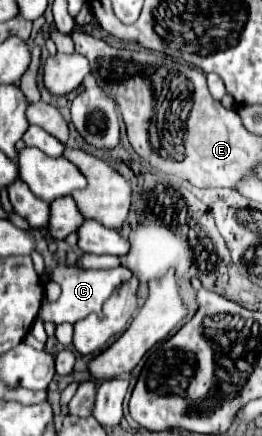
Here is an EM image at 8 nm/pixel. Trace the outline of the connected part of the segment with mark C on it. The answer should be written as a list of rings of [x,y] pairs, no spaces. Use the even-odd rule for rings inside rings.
[[[56,264],[50,270],[50,280],[56,282],[62,288],[62,294],[56,302],[50,302],[40,310],[40,318],[44,322],[52,322],[52,324],[58,326],[58,324],[64,324],[64,322],[76,324],[78,320],[86,318],[92,312],[102,314],[102,306],[104,306],[106,298],[110,298],[110,294],[116,290],[116,286],[120,286],[122,282],[126,282],[130,278],[132,278],[132,274],[124,266],[110,268],[110,270],[94,270],[94,268],[80,268],[76,264],[72,264],[72,266]]]

